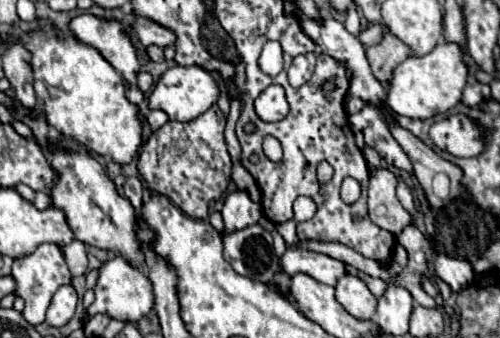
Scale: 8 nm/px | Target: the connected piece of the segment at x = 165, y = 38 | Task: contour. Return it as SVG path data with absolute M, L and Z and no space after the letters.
M136 17L134 33L144 47L148 47L148 45L168 47L168 45L174 45L174 41L176 41L174 31L170 31L170 29L158 25L158 23L154 23L152 19L146 19L146 17Z

